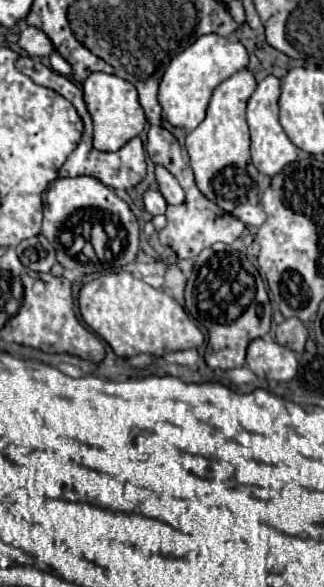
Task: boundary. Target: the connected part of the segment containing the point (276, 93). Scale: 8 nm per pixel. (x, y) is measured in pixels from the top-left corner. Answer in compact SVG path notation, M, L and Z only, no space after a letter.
M268 75L266 79L262 79L256 87L256 91L252 93L252 97L248 99L248 125L250 125L250 135L252 135L252 163L254 167L268 175L274 177L276 173L280 173L288 163L296 161L298 155L298 147L288 139L288 135L284 133L284 129L278 123L278 97L280 97L280 81L272 75Z

